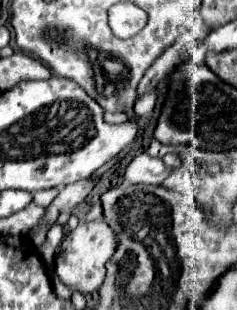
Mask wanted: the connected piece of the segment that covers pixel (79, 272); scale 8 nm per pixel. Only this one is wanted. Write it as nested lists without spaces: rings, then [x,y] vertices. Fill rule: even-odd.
[[[82,219],[78,223],[78,227],[64,237],[64,241],[56,253],[56,275],[72,291],[80,291],[80,293],[98,291],[100,283],[104,281],[104,275],[106,275],[104,265],[114,255],[116,247],[118,247],[116,233],[112,231],[112,227],[108,227],[108,223],[104,223],[104,219],[94,219],[94,221]]]

